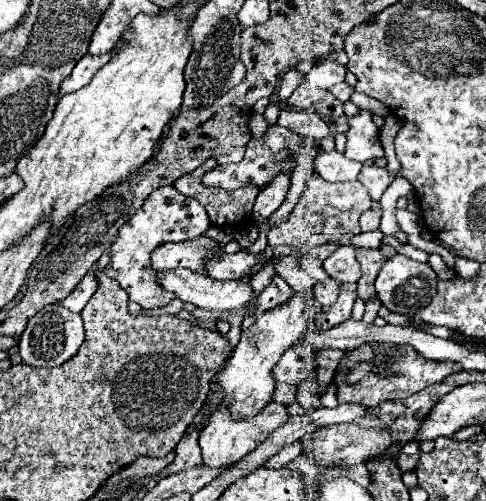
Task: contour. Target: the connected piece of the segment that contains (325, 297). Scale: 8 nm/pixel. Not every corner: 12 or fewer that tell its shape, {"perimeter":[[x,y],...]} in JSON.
{"perimeter":[[317,282],[315,294],[323,308],[335,304],[339,296],[339,282]]}

